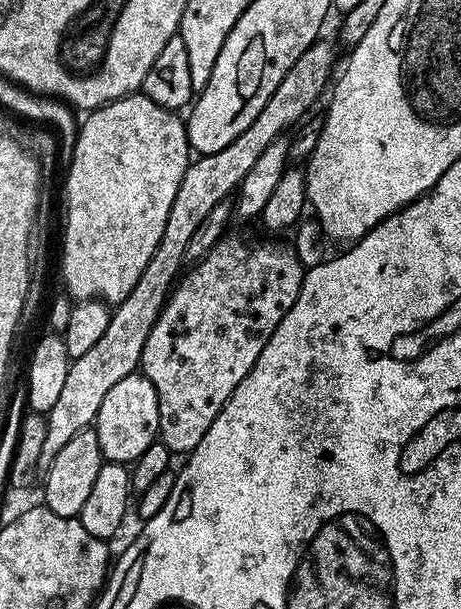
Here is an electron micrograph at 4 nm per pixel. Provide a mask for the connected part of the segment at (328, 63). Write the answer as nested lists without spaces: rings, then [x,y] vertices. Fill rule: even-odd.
[[[318,37],[309,48],[302,53],[299,61],[287,69],[287,77],[279,81],[275,93],[263,105],[263,110],[251,125],[231,145],[219,149],[219,153],[197,155],[183,173],[183,181],[179,181],[179,193],[175,193],[175,202],[171,205],[171,213],[167,213],[167,226],[163,228],[163,237],[159,237],[159,245],[147,261],[147,269],[143,269],[139,281],[131,288],[131,293],[123,297],[123,301],[112,308],[107,329],[103,337],[95,341],[94,347],[83,357],[72,360],[67,373],[67,382],[55,400],[55,405],[45,415],[47,421],[47,438],[43,440],[42,468],[47,469],[51,461],[55,461],[55,453],[75,437],[75,433],[92,428],[97,421],[99,405],[103,405],[103,397],[107,397],[107,389],[111,385],[119,385],[123,377],[134,374],[140,368],[143,345],[147,345],[147,333],[155,325],[159,313],[165,307],[169,293],[176,284],[186,262],[185,254],[195,229],[203,222],[215,205],[230,198],[237,186],[247,177],[251,165],[255,165],[259,153],[271,145],[271,141],[282,138],[285,130],[296,128],[314,110],[317,98],[326,94],[331,80],[335,75],[337,51],[325,40]]]

